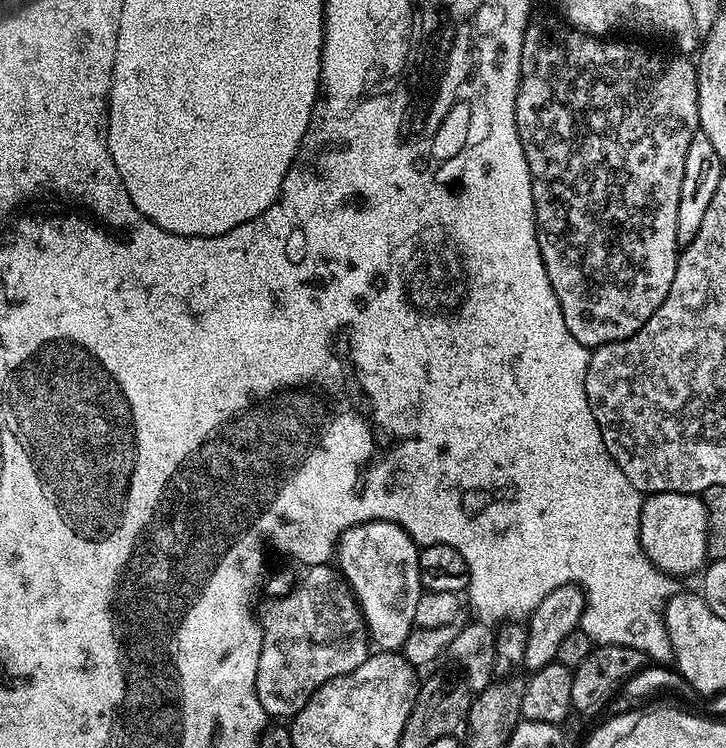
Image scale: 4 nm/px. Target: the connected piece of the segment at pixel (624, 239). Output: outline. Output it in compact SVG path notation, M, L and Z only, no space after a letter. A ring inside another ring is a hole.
M536 22L529 23L524 41L522 42L522 62L520 63L520 85L518 86L518 98L515 102L515 128L518 130L520 145L526 158L526 166L530 166L530 182L532 183L532 193L534 194L534 214L536 215L536 237L538 246L542 254L542 262L546 266L546 274L550 278L550 286L560 303L562 318L566 322L566 330L578 338L588 349L595 350L601 348L603 344L613 344L619 340L629 340L642 326L646 326L648 319L662 306L666 294L670 294L670 282L674 282L674 270L678 259L678 198L682 198L682 174L686 170L686 150L690 150L690 142L700 127L698 122L698 86L696 85L696 64L687 55L675 54L676 56L663 56L660 52L651 52L648 48L643 48L640 44L627 44L620 38L601 38L590 36L586 32L577 32L571 26L564 28L543 28Z

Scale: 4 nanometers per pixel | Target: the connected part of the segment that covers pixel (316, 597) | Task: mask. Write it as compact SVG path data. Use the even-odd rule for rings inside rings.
M331 563L311 564L299 574L300 581L284 596L285 602L293 604L296 609L291 612L290 609L284 608L279 612L278 609L272 608L262 616L264 637L262 654L258 654L256 693L258 702L262 702L262 710L266 710L270 718L296 716L323 684L342 674L350 674L350 670L358 670L358 666L362 666L362 662L366 662L370 655L368 627L363 613L360 612L360 604L347 580Z

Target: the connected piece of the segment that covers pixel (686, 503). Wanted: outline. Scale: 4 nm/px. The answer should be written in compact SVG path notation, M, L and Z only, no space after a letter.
M653 492L644 496L640 515L640 545L649 560L673 578L692 576L705 567L708 560L708 511L703 499L691 492Z

